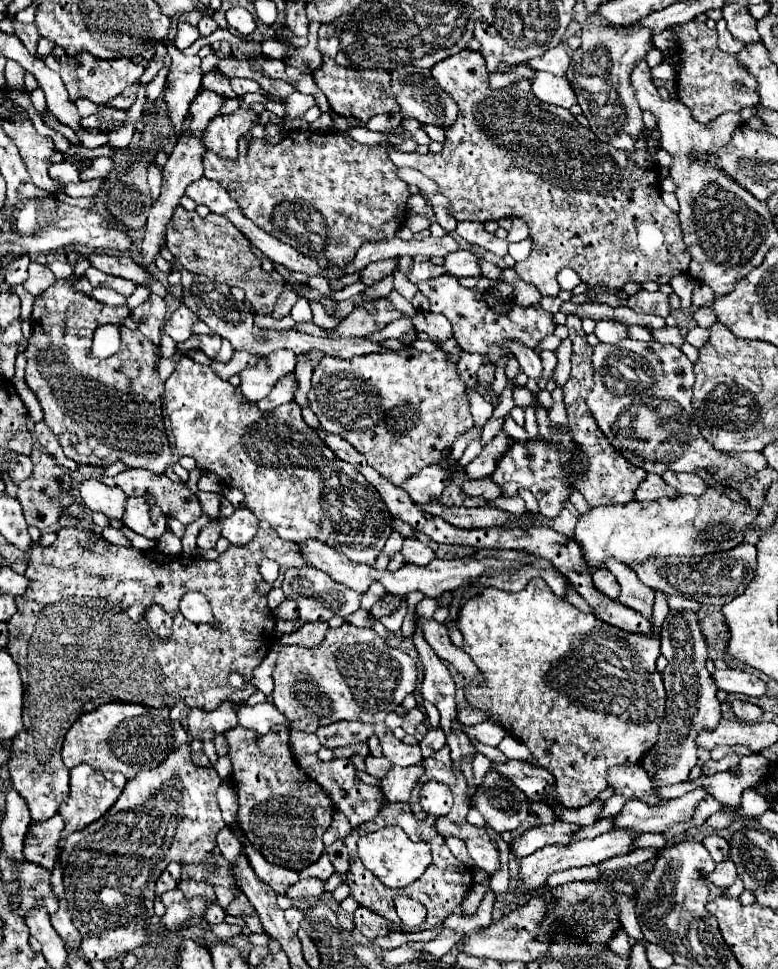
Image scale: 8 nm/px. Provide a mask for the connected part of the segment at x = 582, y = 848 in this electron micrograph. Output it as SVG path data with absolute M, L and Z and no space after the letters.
M615 829L615 831L603 833L603 835L595 837L595 839L581 839L581 841L573 841L569 845L549 845L545 849L539 849L539 851L531 853L529 857L521 859L521 871L519 871L521 883L515 889L515 897L537 889L539 885L545 883L545 879L549 875L553 875L557 871L565 871L565 869L571 869L571 867L583 867L583 865L599 865L605 859L631 853L631 849L635 847L637 839L639 839L637 833L633 833L631 829Z

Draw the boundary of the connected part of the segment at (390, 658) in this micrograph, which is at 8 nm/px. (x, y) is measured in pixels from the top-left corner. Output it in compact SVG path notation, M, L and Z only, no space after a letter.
M343 623L339 629L329 629L319 647L281 647L273 681L273 703L287 717L289 729L315 733L317 727L343 719L373 719L375 735L389 761L401 767L421 761L419 747L405 745L385 727L385 713L395 711L405 695L415 689L415 661L399 649L389 647L373 629Z

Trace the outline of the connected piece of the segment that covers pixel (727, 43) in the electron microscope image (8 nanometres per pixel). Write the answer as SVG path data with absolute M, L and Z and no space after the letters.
M719 19L719 21L717 21L717 33L719 33L719 49L721 49L721 51L739 53L739 51L745 47L745 43L737 41L737 39L727 31L725 19Z

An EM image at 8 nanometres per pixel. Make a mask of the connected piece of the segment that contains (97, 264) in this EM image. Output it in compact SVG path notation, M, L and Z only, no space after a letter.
M91 253L91 255L87 255L87 261L91 263L91 267L95 267L95 269L107 273L107 275L123 277L123 279L129 279L137 285L143 285L149 279L153 279L147 271L141 269L141 265L137 265L129 257L115 257L115 255L107 255L107 253Z

